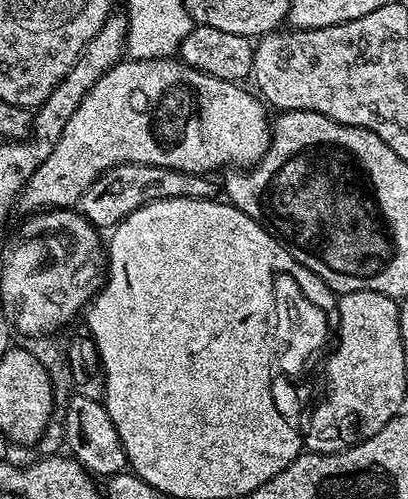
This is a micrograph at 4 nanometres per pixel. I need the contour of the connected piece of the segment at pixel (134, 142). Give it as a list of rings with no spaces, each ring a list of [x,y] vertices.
[[[173,56],[148,58],[143,61],[131,59],[119,61],[117,65],[114,65],[96,82],[92,87],[92,91],[88,91],[88,95],[82,100],[80,107],[76,107],[76,111],[72,113],[72,119],[68,119],[68,123],[64,127],[64,135],[60,135],[60,139],[52,147],[52,155],[48,155],[48,159],[44,159],[44,163],[40,163],[40,167],[36,167],[36,175],[32,175],[32,179],[28,179],[22,196],[18,199],[17,208],[19,210],[23,209],[23,214],[29,215],[43,209],[69,209],[77,206],[82,200],[84,191],[88,191],[88,187],[101,173],[124,163],[140,163],[141,165],[182,169],[186,173],[200,173],[203,175],[213,174],[215,172],[213,169],[223,168],[222,170],[225,170],[227,167],[253,167],[257,165],[258,160],[265,155],[270,146],[272,121],[269,116],[266,118],[267,106],[253,92],[250,94],[248,90],[242,88],[246,87],[233,81],[216,79],[204,71],[185,65],[181,59],[175,59]]]

